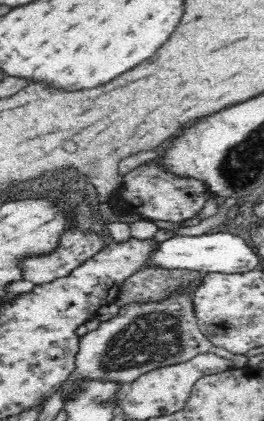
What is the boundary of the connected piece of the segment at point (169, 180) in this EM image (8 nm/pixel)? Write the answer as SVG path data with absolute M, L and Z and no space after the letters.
M154 159L148 161L124 175L122 187L116 191L114 207L119 207L122 215L142 215L149 221L173 221L183 222L192 219L210 197L210 191L206 184L196 178L174 176L164 168L164 165Z

